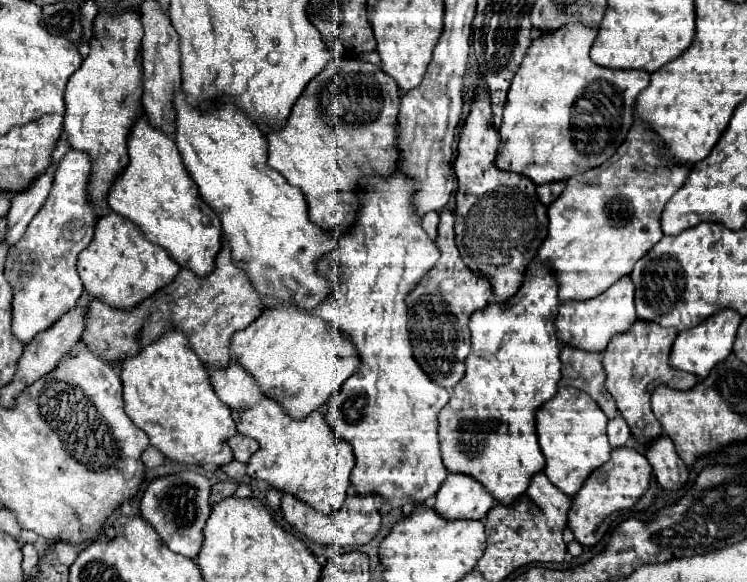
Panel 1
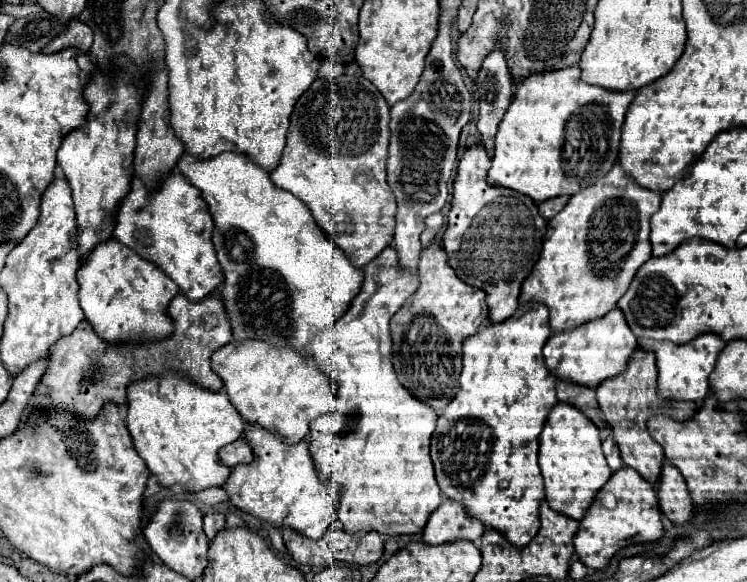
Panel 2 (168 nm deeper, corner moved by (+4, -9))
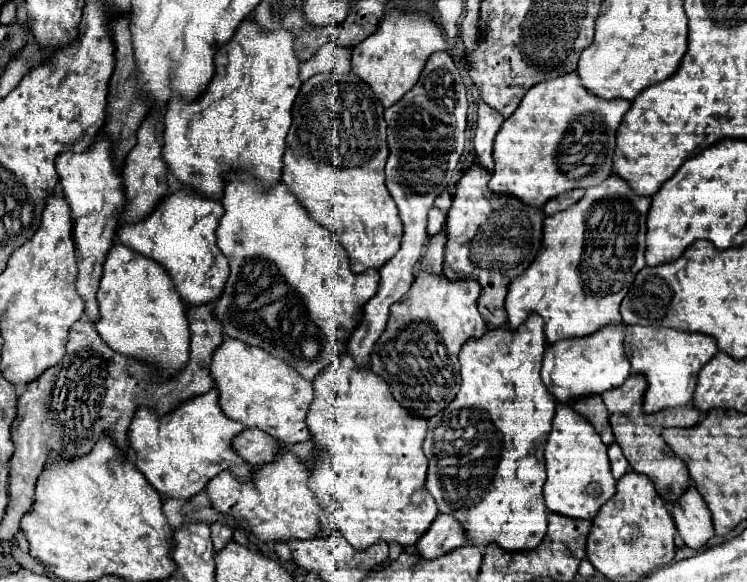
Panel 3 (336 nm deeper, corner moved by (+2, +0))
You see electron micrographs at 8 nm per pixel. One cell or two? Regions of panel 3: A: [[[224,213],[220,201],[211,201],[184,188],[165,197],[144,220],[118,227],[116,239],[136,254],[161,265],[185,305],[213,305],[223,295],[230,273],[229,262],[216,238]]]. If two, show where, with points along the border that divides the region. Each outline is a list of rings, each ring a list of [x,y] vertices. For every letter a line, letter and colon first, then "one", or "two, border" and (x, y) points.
A: one

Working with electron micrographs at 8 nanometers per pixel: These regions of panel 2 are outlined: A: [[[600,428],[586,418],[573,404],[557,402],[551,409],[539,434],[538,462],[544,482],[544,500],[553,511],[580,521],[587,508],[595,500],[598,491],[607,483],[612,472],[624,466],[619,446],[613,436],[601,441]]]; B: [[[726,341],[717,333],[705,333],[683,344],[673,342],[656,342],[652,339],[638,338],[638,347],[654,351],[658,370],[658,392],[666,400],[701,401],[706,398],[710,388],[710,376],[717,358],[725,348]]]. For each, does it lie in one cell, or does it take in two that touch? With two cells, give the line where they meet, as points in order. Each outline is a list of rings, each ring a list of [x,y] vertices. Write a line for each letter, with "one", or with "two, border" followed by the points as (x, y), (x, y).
A: two, border (602, 441), (602, 453), (611, 472)
B: one

